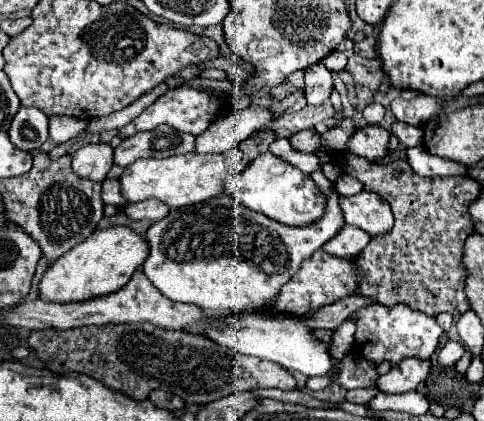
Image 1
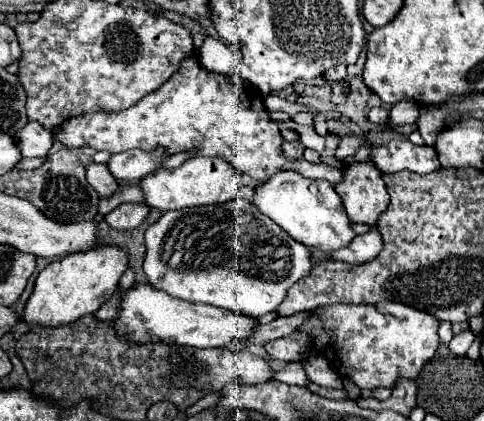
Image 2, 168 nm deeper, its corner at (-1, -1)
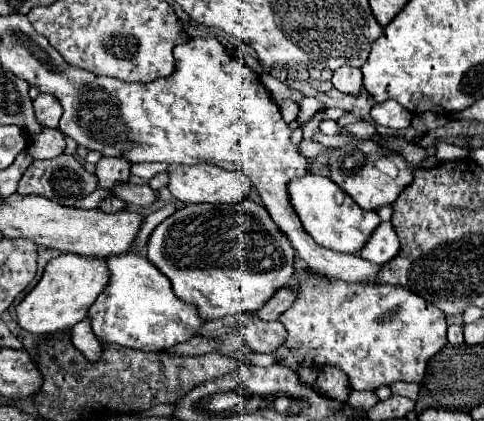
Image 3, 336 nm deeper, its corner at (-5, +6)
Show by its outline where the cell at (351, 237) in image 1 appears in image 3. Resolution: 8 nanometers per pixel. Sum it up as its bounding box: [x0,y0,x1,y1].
[359,221,399,265]

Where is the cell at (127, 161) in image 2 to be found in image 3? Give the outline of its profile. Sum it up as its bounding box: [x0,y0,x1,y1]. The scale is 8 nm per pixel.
[97,157,131,191]

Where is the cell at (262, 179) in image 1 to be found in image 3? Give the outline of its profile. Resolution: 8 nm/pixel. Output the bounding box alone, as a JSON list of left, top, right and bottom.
[289,173,381,253]

